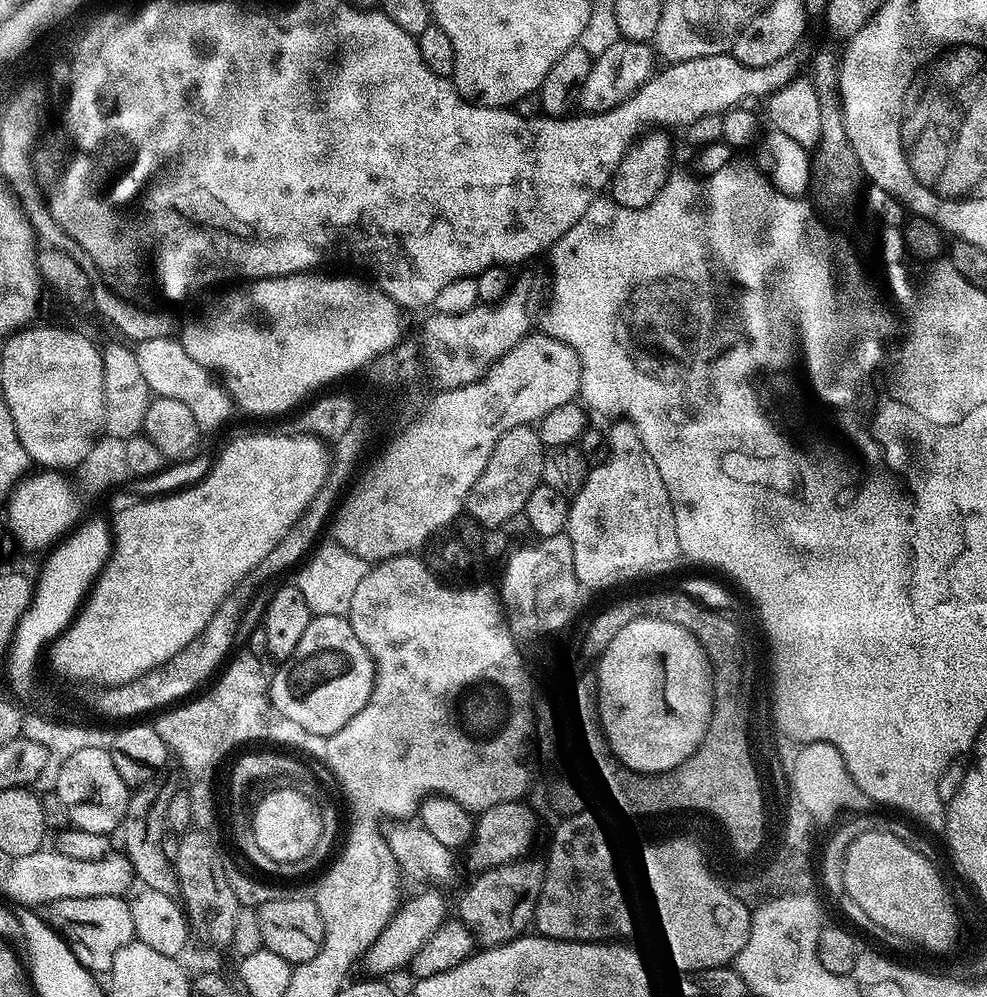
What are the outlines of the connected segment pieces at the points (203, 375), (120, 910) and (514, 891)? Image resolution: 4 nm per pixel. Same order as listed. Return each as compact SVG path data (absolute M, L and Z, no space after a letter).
M172 336L150 338L149 341L137 343L134 351L138 367L146 377L146 386L150 386L153 397L174 398L184 403L190 409L190 414L194 414L194 422L198 422L205 433L222 427L231 418L234 409L232 395L213 373L186 354L179 339Z
M124 896L62 898L47 905L46 920L68 944L82 967L93 974L108 974L112 970L114 954L118 954L136 934L128 905Z
M509 862L499 866L489 867L489 872L484 872L464 893L460 896L460 901L456 904L456 912L459 923L468 929L473 941L481 949L493 948L499 944L507 944L509 940L517 935L516 929L516 907L520 904L520 899L524 896L524 883L528 876L520 869L521 865L516 862Z

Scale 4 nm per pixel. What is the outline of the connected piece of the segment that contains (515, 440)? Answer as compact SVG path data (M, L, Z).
M523 424L514 426L514 430L506 430L502 438L498 438L498 446L494 446L494 454L490 454L490 462L486 462L486 470L478 474L478 482L468 495L466 511L476 513L485 523L500 523L505 516L517 509L524 509L526 498L534 494L534 490L544 479L545 446L535 427Z

